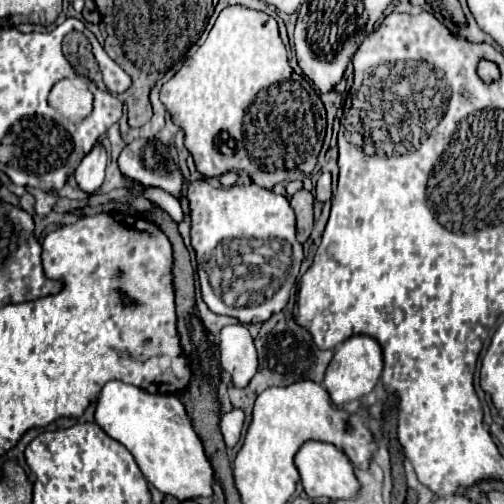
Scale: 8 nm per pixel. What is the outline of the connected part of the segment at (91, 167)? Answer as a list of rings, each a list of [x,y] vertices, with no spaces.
[[[98,142],[94,144],[94,148],[82,158],[82,162],[78,164],[76,172],[74,172],[74,178],[78,182],[78,186],[90,194],[94,190],[98,190],[104,182],[104,168],[106,168],[106,150],[104,146]]]

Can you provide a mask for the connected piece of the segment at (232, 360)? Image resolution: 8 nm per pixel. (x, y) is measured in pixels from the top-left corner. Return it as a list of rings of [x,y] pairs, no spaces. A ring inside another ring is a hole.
[[[226,326],[220,332],[222,368],[232,376],[236,388],[244,388],[258,370],[258,356],[246,326]]]

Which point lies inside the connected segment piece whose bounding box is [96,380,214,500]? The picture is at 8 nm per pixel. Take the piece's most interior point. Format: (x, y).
(156, 429)

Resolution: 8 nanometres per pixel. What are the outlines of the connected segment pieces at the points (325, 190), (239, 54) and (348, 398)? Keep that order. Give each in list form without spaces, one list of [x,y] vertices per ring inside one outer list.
[[[324,174],[324,176],[318,178],[318,182],[316,182],[316,200],[318,202],[328,202],[330,200],[330,196],[332,196],[330,182],[332,182],[330,174]]]
[[[228,6],[220,12],[214,28],[210,30],[206,42],[196,50],[196,54],[188,56],[186,62],[182,64],[182,68],[162,86],[160,90],[160,100],[162,104],[166,106],[166,110],[170,112],[172,116],[172,122],[176,126],[180,126],[184,130],[184,136],[186,136],[186,148],[188,152],[192,154],[194,162],[196,162],[196,168],[202,176],[206,178],[212,178],[212,176],[222,176],[226,172],[232,172],[232,170],[244,170],[250,174],[250,178],[262,186],[262,188],[272,188],[280,182],[284,182],[290,172],[298,170],[298,166],[302,166],[302,172],[312,172],[312,168],[316,166],[316,158],[318,158],[318,152],[322,148],[322,142],[324,142],[324,134],[326,134],[326,110],[324,110],[324,104],[322,100],[318,98],[318,94],[314,92],[314,88],[300,76],[296,74],[290,64],[288,64],[288,52],[286,52],[286,46],[280,38],[280,32],[278,32],[278,24],[272,16],[260,12],[260,10],[252,10],[252,8],[246,8],[246,6]]]
[[[350,336],[350,340],[344,340],[340,350],[334,352],[334,358],[324,376],[324,388],[328,390],[332,402],[336,406],[342,406],[346,402],[352,402],[368,394],[380,380],[382,366],[384,360],[382,360],[382,348],[378,340],[374,340],[372,336]]]

